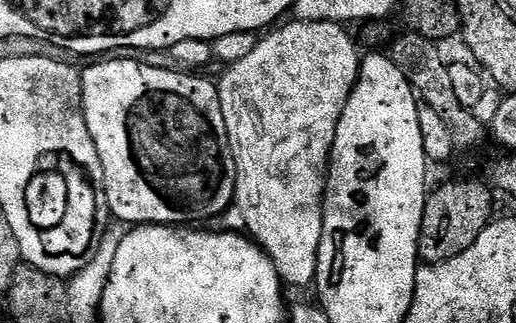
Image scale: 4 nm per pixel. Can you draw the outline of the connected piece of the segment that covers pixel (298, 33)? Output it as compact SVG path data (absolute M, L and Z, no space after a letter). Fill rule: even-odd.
M291 22L280 25L285 27L269 30L252 53L231 64L218 79L222 117L226 121L228 143L234 154L234 204L242 210L247 234L272 258L281 280L289 288L304 287L307 283L309 286L316 281L328 159L338 121L346 109L350 93L356 88L362 58L362 51L348 36L349 28L345 24Z

